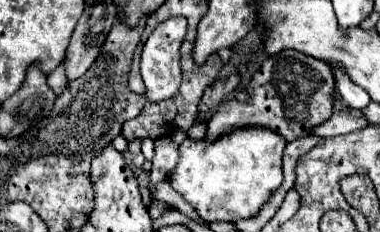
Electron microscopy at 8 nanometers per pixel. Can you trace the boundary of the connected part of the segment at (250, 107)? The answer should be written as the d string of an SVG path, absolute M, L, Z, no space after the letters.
M288 49L262 61L260 69L246 85L246 93L250 97L246 103L232 99L218 105L216 113L212 113L208 121L208 141L218 139L226 129L246 125L270 127L272 131L278 131L286 141L306 137L314 127L332 117L336 103L336 81L328 63Z

